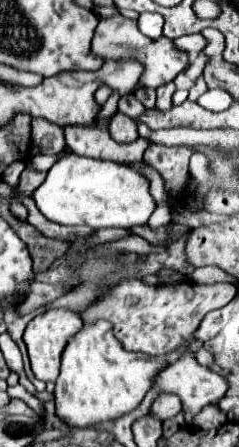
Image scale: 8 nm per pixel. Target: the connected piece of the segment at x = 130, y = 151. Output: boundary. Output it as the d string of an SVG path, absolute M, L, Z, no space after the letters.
M108 118L98 120L96 128L80 128L80 126L66 126L64 136L68 148L78 156L90 156L90 158L110 158L116 162L138 162L142 160L142 154L150 140L138 138L130 144L118 144L110 138L108 130Z

